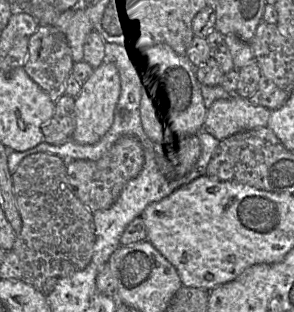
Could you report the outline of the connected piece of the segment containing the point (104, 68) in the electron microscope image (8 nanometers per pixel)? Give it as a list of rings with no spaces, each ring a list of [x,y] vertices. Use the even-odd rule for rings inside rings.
[[[103,61],[100,65],[92,67],[88,78],[81,84],[79,94],[75,97],[75,128],[71,139],[80,144],[94,144],[98,142],[110,128],[118,97],[120,86],[114,79],[114,67]]]

